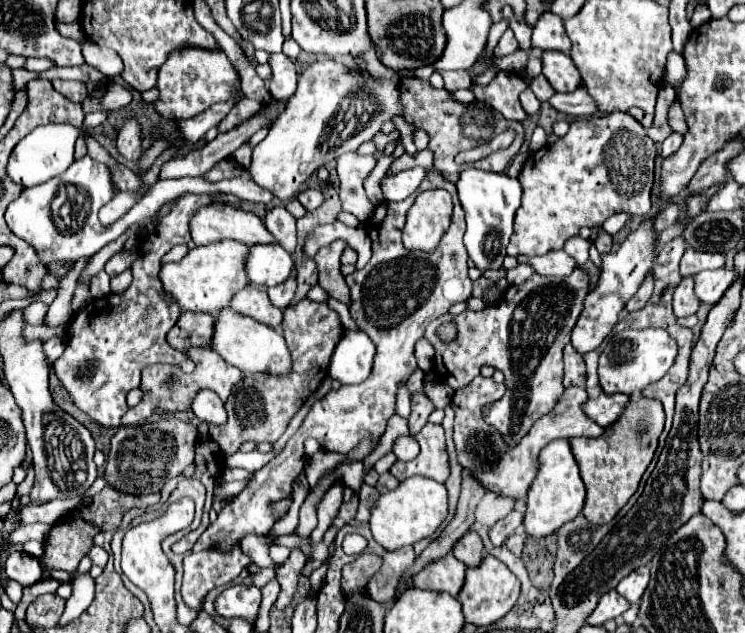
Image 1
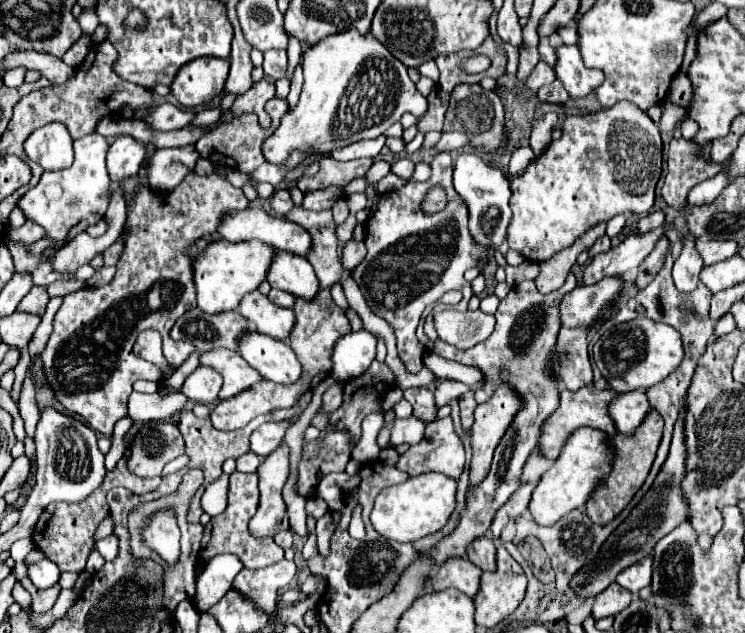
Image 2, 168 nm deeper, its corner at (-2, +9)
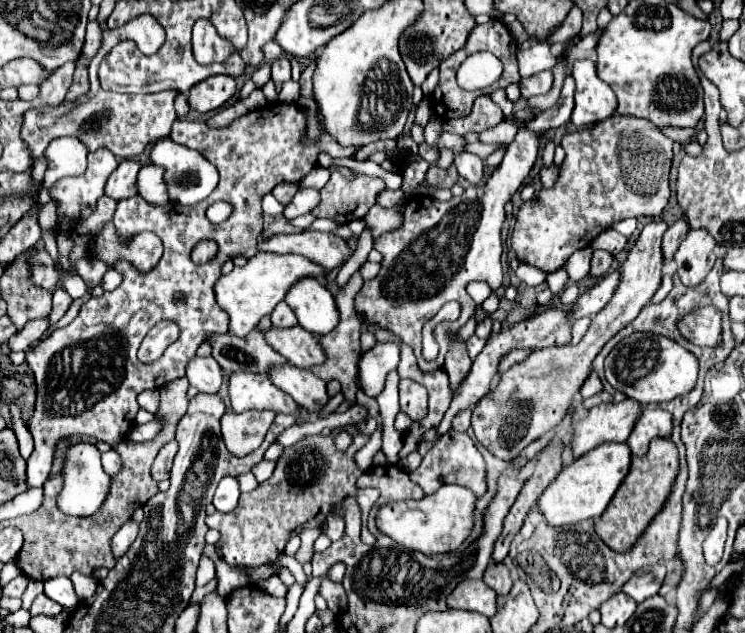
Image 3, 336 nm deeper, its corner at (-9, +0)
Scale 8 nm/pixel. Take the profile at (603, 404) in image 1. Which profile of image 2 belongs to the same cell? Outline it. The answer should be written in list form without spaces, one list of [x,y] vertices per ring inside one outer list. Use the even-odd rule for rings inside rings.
[[[644,390],[618,394],[614,402],[610,402],[610,418],[614,418],[616,430],[622,434],[632,434],[640,426],[648,410],[650,402]]]

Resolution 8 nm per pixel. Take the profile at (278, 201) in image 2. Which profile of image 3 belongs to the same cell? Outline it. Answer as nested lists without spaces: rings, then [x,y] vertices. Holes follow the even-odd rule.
[[[295,181],[295,183],[279,183],[273,189],[273,195],[275,195],[277,201],[281,201],[283,205],[287,205],[293,199],[293,195],[297,193],[297,189],[299,189],[299,181]]]

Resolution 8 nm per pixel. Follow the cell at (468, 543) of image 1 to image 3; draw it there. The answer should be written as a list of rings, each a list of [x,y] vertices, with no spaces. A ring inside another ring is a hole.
[[[499,563],[499,565],[489,565],[485,575],[483,575],[483,581],[497,591],[497,595],[507,595],[511,591],[511,585],[513,585],[513,579],[509,575],[509,569]]]

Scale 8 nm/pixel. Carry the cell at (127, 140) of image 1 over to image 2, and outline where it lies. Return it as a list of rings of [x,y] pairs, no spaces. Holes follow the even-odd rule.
[[[116,136],[108,150],[108,174],[112,182],[136,176],[144,160],[144,144],[132,136]]]

